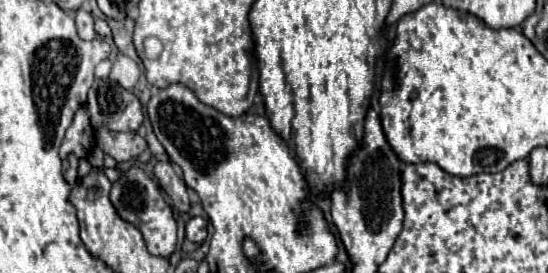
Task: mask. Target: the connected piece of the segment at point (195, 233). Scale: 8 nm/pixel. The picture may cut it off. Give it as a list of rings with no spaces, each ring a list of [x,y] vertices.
[[[201,216],[189,218],[189,222],[185,224],[185,236],[187,240],[201,244],[207,238],[207,222]]]

